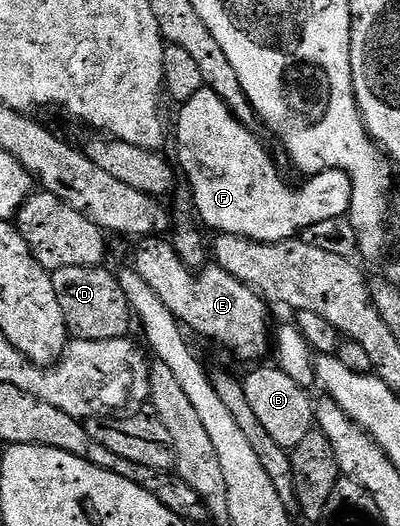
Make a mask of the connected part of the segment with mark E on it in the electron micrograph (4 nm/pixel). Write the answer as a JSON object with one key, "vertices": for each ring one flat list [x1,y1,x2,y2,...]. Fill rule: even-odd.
{"vertices":[[147,236,140,242,143,243,135,250,139,273,188,331,196,330,220,342,241,361,251,362,247,364,258,363,272,353,273,326,271,330,269,306,253,287,246,286,217,264,208,264,198,272,190,270,166,237]]}

